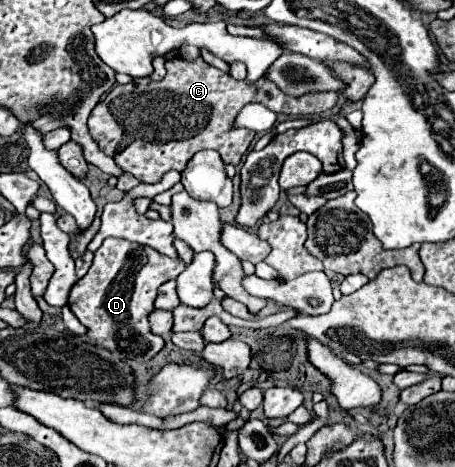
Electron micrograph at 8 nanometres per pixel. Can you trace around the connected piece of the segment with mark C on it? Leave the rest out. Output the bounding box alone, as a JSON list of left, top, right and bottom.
[88,57,338,183]

